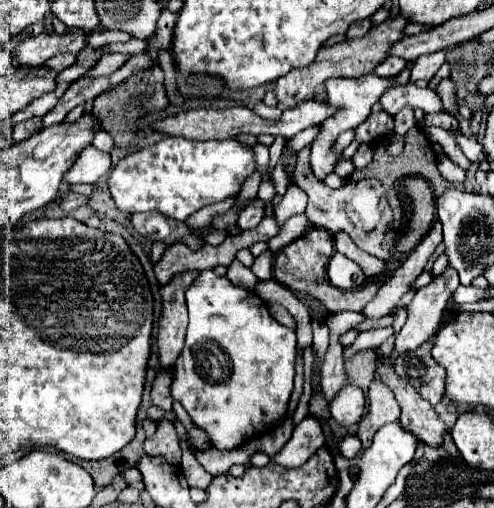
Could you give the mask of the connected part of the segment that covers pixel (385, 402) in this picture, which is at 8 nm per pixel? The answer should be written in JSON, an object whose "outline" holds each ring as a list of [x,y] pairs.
{"outline":[[[375,378],[373,384],[369,386],[369,412],[359,422],[359,430],[357,430],[363,448],[369,448],[375,432],[381,426],[389,422],[397,422],[399,416],[401,416],[401,406],[395,400],[395,394],[379,378]]]}

